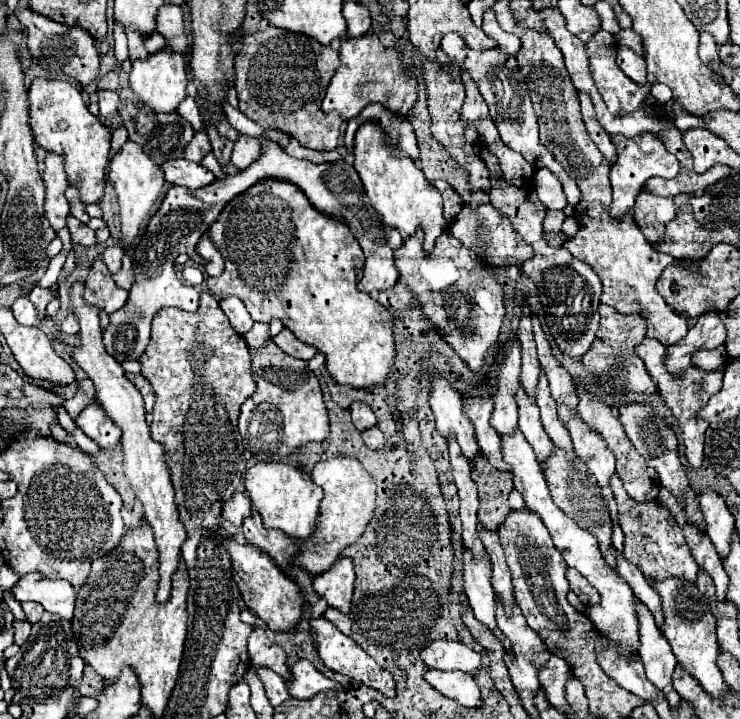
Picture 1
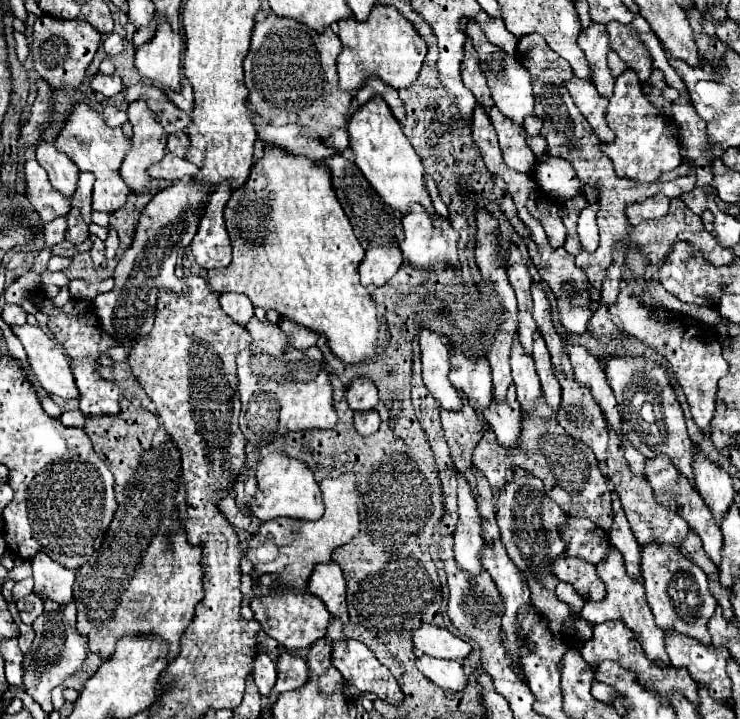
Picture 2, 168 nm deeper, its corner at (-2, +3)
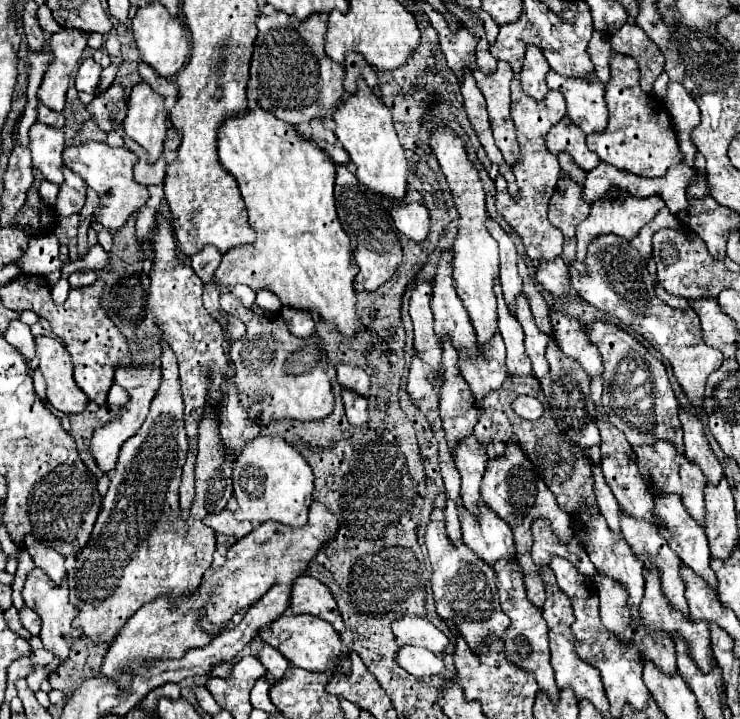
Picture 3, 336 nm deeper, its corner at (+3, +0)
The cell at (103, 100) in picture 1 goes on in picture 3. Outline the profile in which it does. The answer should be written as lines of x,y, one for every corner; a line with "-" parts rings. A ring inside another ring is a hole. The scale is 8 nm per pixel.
86,58
76,74
76,90
96,94
100,86
100,74
102,74
102,66
96,64
92,58

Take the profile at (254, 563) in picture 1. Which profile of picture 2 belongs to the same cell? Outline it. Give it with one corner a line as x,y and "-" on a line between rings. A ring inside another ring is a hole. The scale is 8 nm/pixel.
263,589
263,597
253,597
251,609
255,613
255,619
261,623
261,629
269,637
277,639
291,653
307,649
319,639
323,639
327,633
327,625
331,621
331,613
327,611
325,603
321,603
311,593
293,593
289,589
279,589
279,591

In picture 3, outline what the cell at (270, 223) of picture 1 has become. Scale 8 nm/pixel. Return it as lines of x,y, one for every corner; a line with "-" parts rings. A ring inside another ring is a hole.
254,108
242,114
242,118
228,118
218,132
218,156
222,166
238,180
238,188
248,212
248,224
256,232
256,242
250,246
238,246
222,256
214,280
218,286
246,284
254,292
270,290
274,292
282,306
312,312
324,322
332,322
336,330
352,338
362,326
356,316
356,290
354,276
358,274
358,264
354,262
354,252
348,234
342,230
334,206
334,174
336,166
330,158
312,142
298,136
296,128
278,120
274,114
-
244,256
250,260
244,264
-
254,262
254,264
252,264
-
248,266
248,268
244,268

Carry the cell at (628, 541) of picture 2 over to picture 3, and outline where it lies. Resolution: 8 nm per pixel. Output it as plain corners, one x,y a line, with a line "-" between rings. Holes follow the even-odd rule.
592,466
594,470
594,486
596,486
596,500
598,500
598,508
600,508
600,514
606,518
610,530
614,534
620,534
620,506
610,490
610,486
604,482
604,476
602,476
602,470
600,466

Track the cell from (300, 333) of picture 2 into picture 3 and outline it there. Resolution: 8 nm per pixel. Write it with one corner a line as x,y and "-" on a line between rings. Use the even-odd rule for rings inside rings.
282,308
280,310
280,314
282,314
282,318
284,318
284,322
288,324
288,330
294,334
294,336
298,336
298,338
308,338
308,336
312,336
314,332
316,332
316,328
314,328
314,320
312,320
312,316
308,314
308,312
302,312
302,310
294,310
294,308

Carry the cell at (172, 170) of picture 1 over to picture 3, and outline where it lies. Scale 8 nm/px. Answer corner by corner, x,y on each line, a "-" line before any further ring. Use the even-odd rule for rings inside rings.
118,125
115,131
122,136
126,148
138,156
138,163
134,166
134,180
144,186
162,184
164,182
164,172
166,172
168,166
166,158
160,156
158,162
150,164
146,151
126,136
123,125

